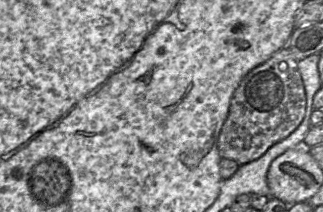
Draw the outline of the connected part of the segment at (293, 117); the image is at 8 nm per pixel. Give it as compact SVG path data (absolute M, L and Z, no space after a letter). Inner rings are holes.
M281 48L248 72L238 84L219 134L220 156L235 160L239 166L260 158L300 125L305 109L306 95L298 61L287 48Z

